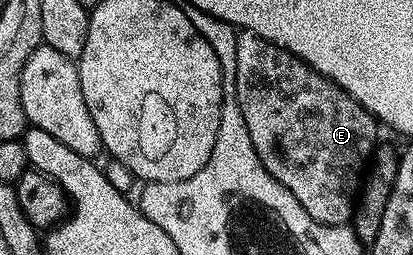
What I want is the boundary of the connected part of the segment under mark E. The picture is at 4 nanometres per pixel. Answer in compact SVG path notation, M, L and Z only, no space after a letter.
M240 31L237 35L235 93L237 94L237 102L241 106L241 114L245 118L245 126L249 126L249 138L253 138L253 146L268 174L277 182L281 182L281 186L285 186L291 191L293 198L297 198L297 202L301 202L301 206L309 214L309 218L313 218L319 224L346 225L355 215L355 205L365 179L365 169L377 147L375 139L379 136L380 125L371 112L365 110L365 106L358 104L345 90L341 90L341 86L337 86L332 80L325 78L317 70L313 70L304 60L297 58L281 46L270 44L268 40L263 40L252 32Z

